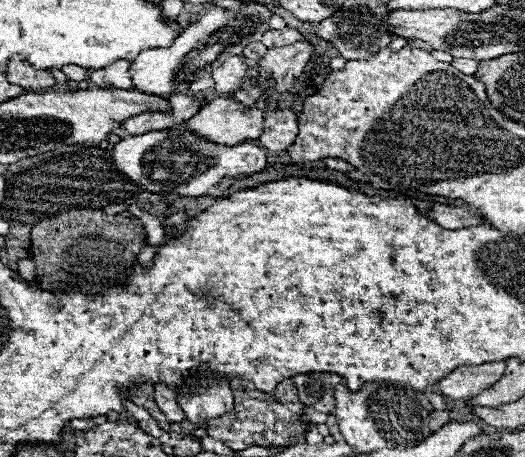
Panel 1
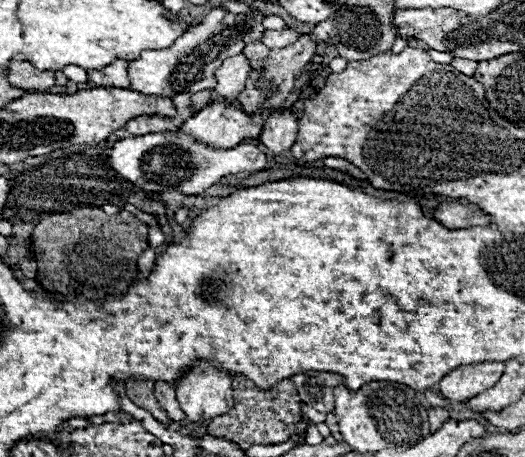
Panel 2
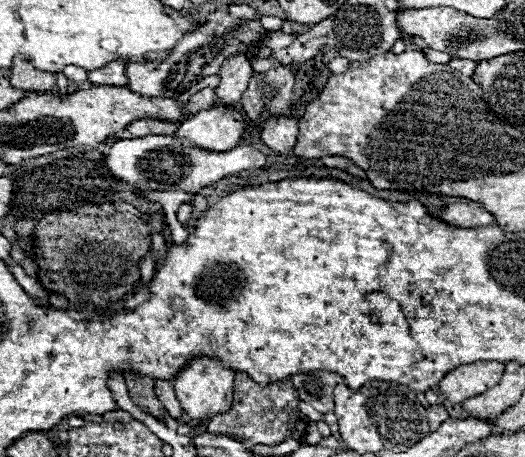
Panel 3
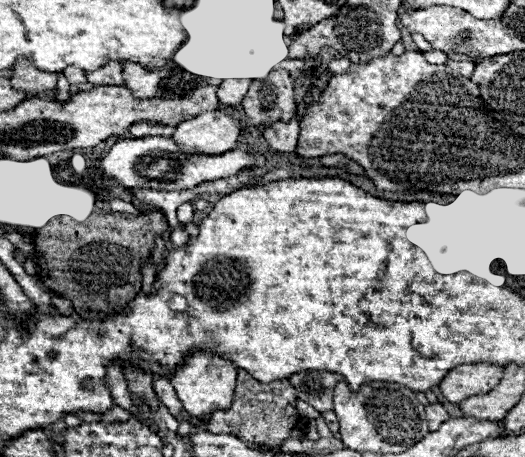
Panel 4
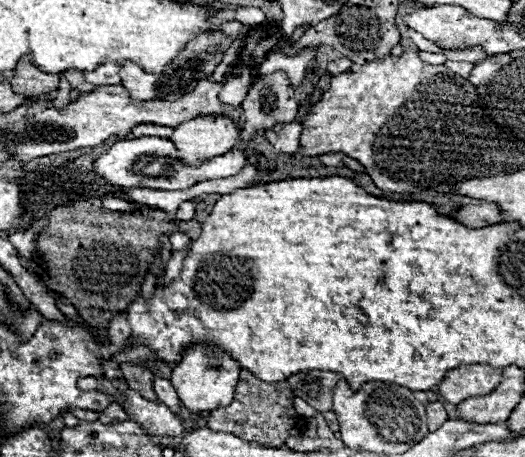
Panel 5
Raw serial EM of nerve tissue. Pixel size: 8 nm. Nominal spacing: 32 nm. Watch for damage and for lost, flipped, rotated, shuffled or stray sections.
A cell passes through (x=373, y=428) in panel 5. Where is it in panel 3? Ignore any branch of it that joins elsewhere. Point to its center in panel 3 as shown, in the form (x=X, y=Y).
(x=384, y=417)

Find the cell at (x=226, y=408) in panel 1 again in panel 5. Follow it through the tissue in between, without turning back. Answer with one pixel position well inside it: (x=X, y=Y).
(x=206, y=379)

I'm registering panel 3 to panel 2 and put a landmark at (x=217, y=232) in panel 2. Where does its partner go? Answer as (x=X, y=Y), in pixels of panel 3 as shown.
(x=217, y=232)

